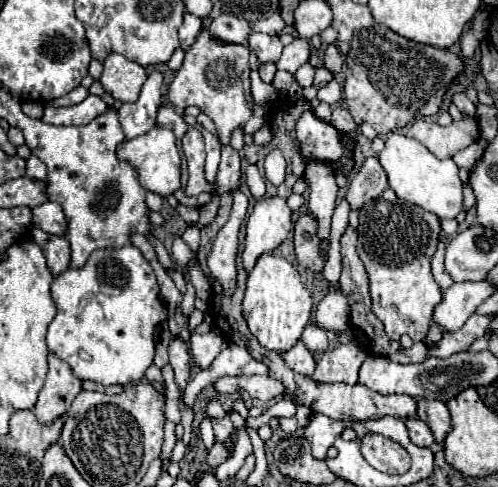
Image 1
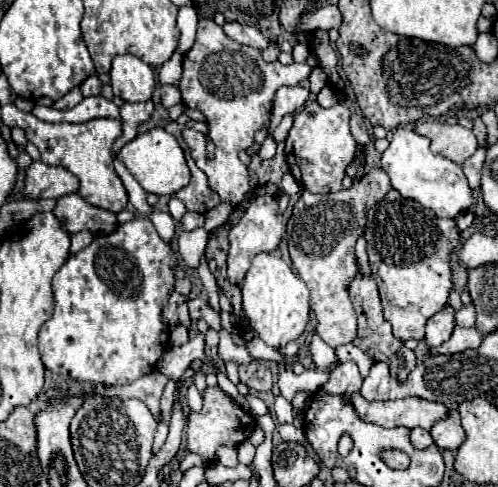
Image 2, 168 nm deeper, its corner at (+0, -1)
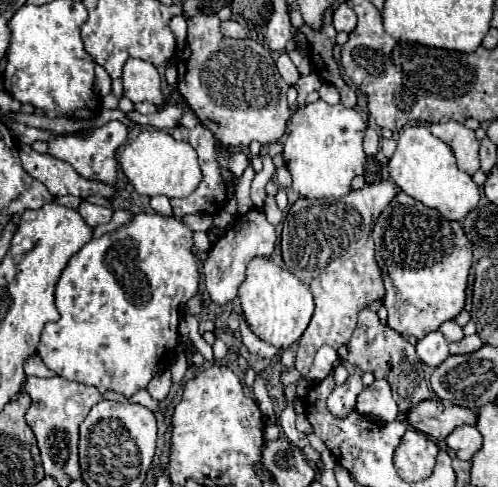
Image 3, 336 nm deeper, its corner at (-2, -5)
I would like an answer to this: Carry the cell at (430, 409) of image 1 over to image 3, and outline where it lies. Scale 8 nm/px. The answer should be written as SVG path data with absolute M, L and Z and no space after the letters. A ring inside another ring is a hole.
M460 426L446 438L448 448L456 452L460 460L472 460L474 452L482 448L482 434L474 426Z

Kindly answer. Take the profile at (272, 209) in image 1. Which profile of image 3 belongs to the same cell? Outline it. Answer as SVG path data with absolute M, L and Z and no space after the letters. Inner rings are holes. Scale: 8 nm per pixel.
M252 208L248 214L240 216L236 220L234 226L230 226L220 238L218 242L212 244L208 258L204 262L204 282L206 288L210 292L210 298L214 304L222 306L228 304L236 298L238 286L244 282L246 276L246 264L256 258L256 256L270 256L274 252L274 244L276 244L276 230L274 226L266 220L266 214L258 208Z

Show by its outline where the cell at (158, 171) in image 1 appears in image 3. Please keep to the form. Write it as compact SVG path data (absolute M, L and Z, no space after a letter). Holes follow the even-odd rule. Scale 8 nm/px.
M142 130L134 142L126 144L118 162L134 190L142 196L164 194L168 198L184 198L190 196L202 182L196 150L186 142L174 140L164 130Z

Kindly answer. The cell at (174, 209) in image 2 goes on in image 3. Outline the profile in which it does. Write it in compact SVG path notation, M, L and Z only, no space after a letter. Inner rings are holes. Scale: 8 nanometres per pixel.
M190 214L190 216L184 216L182 222L184 222L190 230L202 230L202 232L214 230L212 216L210 216L210 214Z

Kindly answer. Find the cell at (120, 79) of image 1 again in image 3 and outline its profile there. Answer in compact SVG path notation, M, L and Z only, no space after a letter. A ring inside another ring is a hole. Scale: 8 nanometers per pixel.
M130 58L124 64L124 96L128 96L132 102L150 102L154 106L160 106L164 102L162 94L162 80L154 64Z

